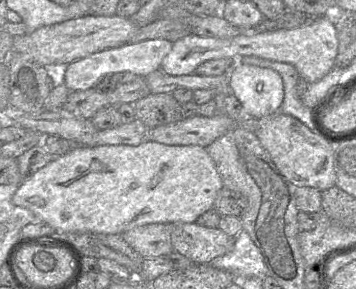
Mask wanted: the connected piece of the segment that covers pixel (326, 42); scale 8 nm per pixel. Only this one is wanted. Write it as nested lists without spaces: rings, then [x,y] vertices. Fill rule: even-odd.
[[[321,16],[306,26],[274,31],[240,31],[230,38],[205,37],[189,34],[172,44],[171,51],[164,57],[160,70],[167,75],[181,76],[195,73],[197,67],[212,59],[238,60],[255,56],[291,64],[300,78],[308,83],[320,80],[335,66],[338,54],[337,31],[334,17]]]

